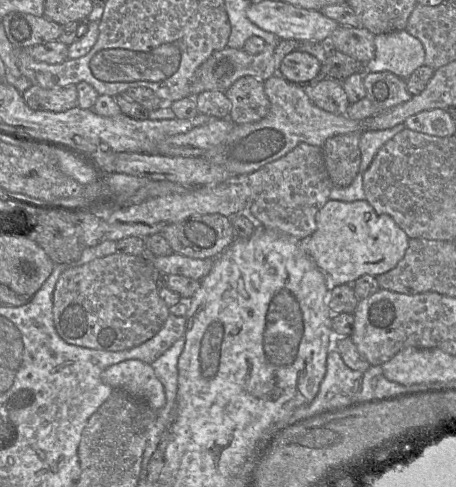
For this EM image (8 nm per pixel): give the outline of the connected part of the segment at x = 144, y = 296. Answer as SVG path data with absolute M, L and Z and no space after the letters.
M115 252L66 269L53 293L53 318L59 336L80 347L123 351L155 336L170 315L158 293L159 274L149 255Z

